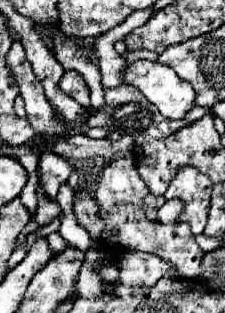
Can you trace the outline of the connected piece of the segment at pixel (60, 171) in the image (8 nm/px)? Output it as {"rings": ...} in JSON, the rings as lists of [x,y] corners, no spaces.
{"rings":[[[44,151],[40,157],[40,187],[46,191],[48,199],[56,199],[60,183],[66,181],[72,173],[72,163],[66,161],[64,157]]]}

